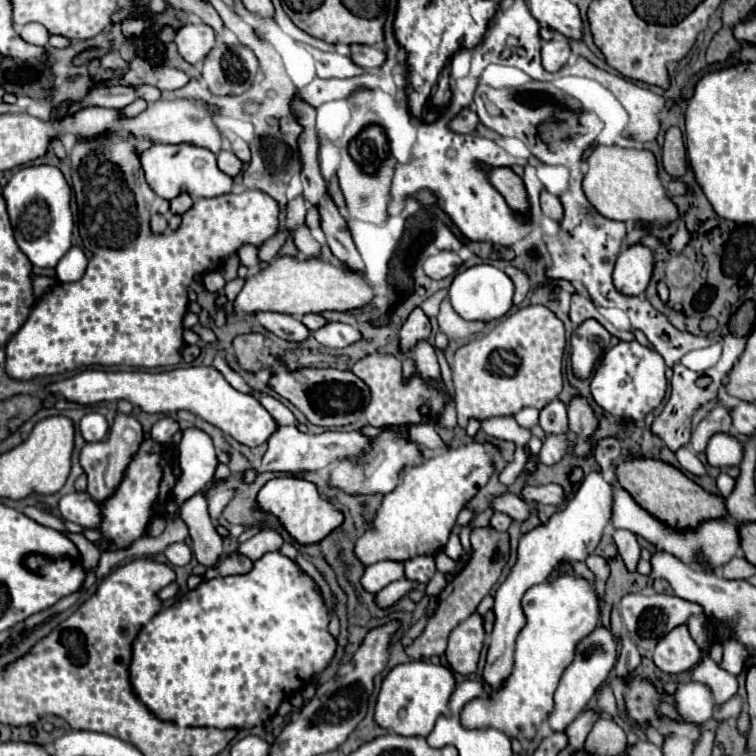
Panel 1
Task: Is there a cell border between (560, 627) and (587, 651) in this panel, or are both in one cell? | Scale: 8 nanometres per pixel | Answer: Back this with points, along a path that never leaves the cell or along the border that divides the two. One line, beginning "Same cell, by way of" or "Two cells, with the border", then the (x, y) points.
Two cells, with the border (547, 720), (548, 714), (554, 709), (554, 692), (558, 687), (564, 670), (574, 661), (578, 644), (583, 639), (588, 638), (601, 625)

